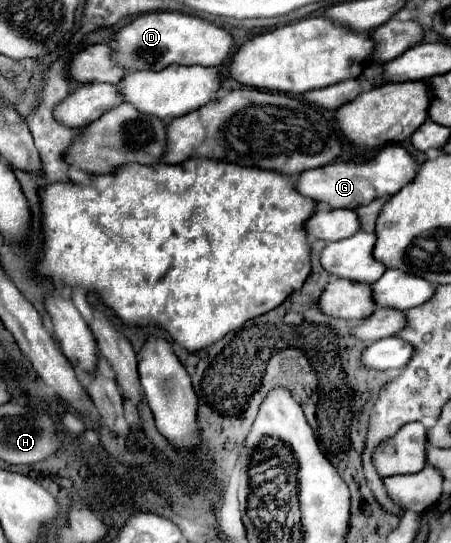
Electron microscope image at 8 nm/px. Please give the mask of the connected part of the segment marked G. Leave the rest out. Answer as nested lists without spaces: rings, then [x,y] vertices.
[[[389,144],[377,150],[369,160],[333,162],[333,164],[303,172],[297,180],[297,190],[303,196],[317,200],[319,204],[327,204],[329,208],[359,208],[359,206],[367,206],[379,196],[397,194],[403,186],[415,180],[417,172],[419,172],[417,160],[403,146]]]

